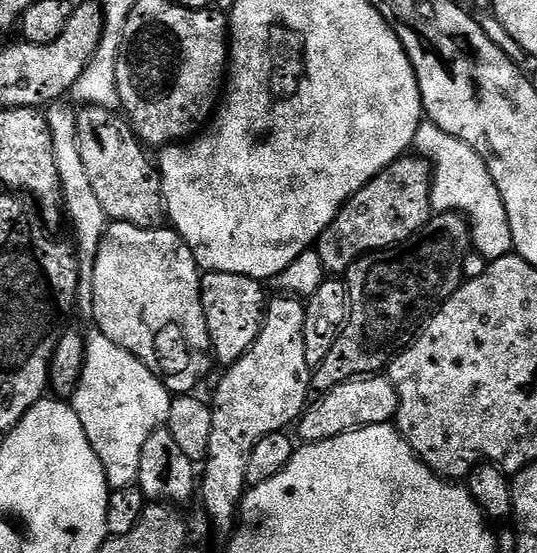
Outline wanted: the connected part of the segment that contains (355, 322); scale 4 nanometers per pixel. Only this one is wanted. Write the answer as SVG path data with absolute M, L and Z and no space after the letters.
M457 212L440 213L432 216L422 233L403 244L390 249L379 249L376 253L367 253L356 259L345 274L349 294L347 322L337 343L333 343L333 348L329 350L329 355L325 355L320 365L314 366L311 374L311 393L322 395L354 377L382 374L423 332L435 312L459 290L459 286L465 280L463 264L467 261L467 252L470 249L472 252L473 242L467 218Z

